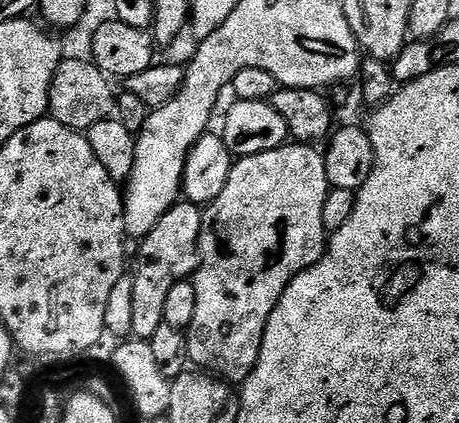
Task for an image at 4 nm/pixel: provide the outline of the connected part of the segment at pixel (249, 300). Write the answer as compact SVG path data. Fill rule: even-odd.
M287 142L278 149L266 150L264 153L254 154L253 156L239 157L233 163L230 170L230 178L226 178L226 187L222 189L222 194L218 194L218 198L214 198L214 202L203 209L204 217L202 218L202 234L200 235L200 264L196 267L196 271L190 280L193 296L192 325L187 325L186 328L188 359L199 371L209 376L217 377L232 386L243 385L244 380L250 378L250 374L260 357L262 338L266 334L266 322L270 318L270 314L274 314L274 306L278 306L286 286L290 286L290 282L297 274L304 272L310 266L314 266L324 257L324 250L330 236L324 230L322 206L326 206L326 198L329 191L330 185L326 178L324 153L319 147L312 144Z

